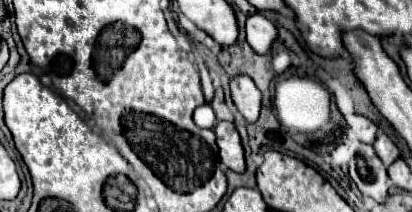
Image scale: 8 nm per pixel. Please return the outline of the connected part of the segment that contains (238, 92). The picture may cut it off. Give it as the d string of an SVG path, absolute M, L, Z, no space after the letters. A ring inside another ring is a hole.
M238 75L236 79L232 79L230 89L232 89L232 101L242 113L242 117L248 123L256 123L260 115L260 91L254 85L254 81L246 79L246 75Z

